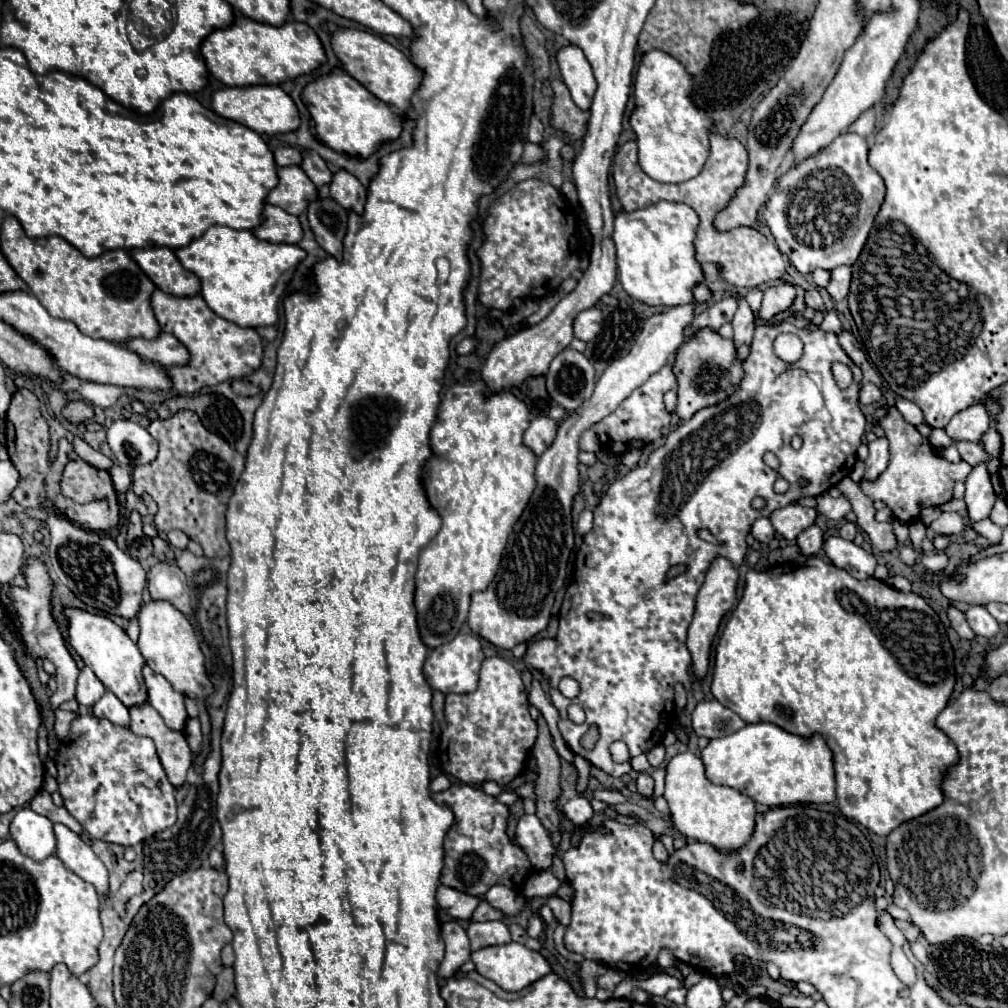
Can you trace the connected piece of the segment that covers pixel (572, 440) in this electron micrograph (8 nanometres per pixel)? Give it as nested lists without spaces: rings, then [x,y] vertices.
[[[699,282],[693,288],[693,300],[689,304],[671,306],[647,318],[631,352],[619,360],[613,360],[595,384],[593,396],[559,424],[557,438],[537,460],[537,488],[521,518],[517,520],[513,534],[509,536],[501,566],[493,582],[487,590],[471,594],[467,624],[477,636],[485,638],[497,648],[511,650],[515,644],[525,642],[547,628],[555,594],[563,586],[563,580],[567,576],[567,560],[573,550],[571,508],[579,492],[579,438],[585,430],[593,428],[599,420],[611,414],[639,384],[643,384],[649,376],[659,372],[663,364],[669,362],[669,358],[683,342],[683,332],[695,318],[695,308],[709,302],[711,298],[711,288],[705,282]]]

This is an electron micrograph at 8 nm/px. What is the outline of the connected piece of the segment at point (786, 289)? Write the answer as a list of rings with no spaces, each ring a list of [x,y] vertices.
[[[779,282],[777,286],[771,286],[763,294],[763,304],[759,308],[759,316],[763,320],[773,318],[775,314],[787,310],[795,298],[795,286],[787,282]]]

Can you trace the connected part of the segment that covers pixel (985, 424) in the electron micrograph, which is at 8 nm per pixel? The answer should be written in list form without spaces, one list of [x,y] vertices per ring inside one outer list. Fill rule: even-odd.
[[[973,404],[967,410],[957,412],[943,430],[953,442],[967,440],[967,442],[981,444],[981,438],[987,432],[987,428],[989,428],[989,416],[987,416],[985,406]]]

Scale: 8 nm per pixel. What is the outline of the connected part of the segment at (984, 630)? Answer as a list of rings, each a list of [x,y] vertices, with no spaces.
[[[969,606],[969,610],[965,612],[967,614],[967,622],[971,626],[971,630],[977,634],[977,636],[985,636],[985,638],[991,638],[999,632],[999,622],[983,608],[983,606]]]

